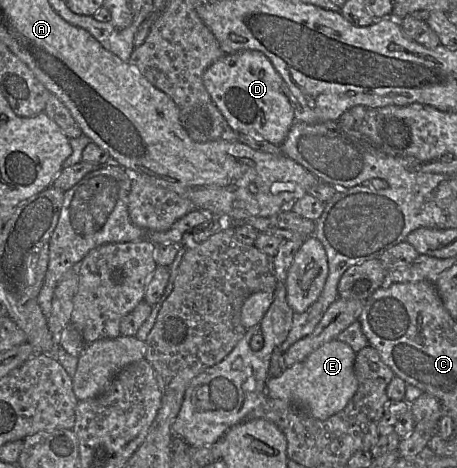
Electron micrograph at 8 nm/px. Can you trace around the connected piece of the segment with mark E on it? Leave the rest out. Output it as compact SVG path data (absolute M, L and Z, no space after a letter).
M342 341L324 343L303 361L289 366L279 376L268 378L267 396L291 403L318 420L326 420L343 410L357 391L355 357L353 349Z

